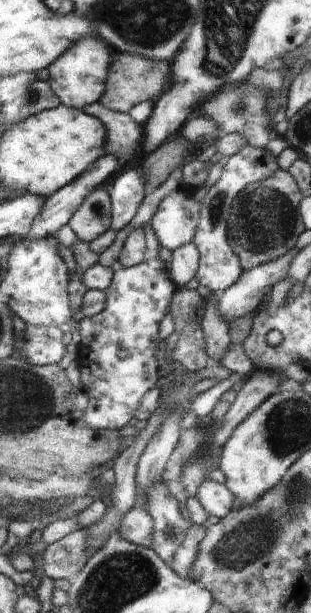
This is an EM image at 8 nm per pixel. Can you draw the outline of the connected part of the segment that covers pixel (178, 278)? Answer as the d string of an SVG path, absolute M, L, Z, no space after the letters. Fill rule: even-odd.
M187 243L173 251L169 266L165 267L176 288L185 288L196 276L200 254L195 243Z

